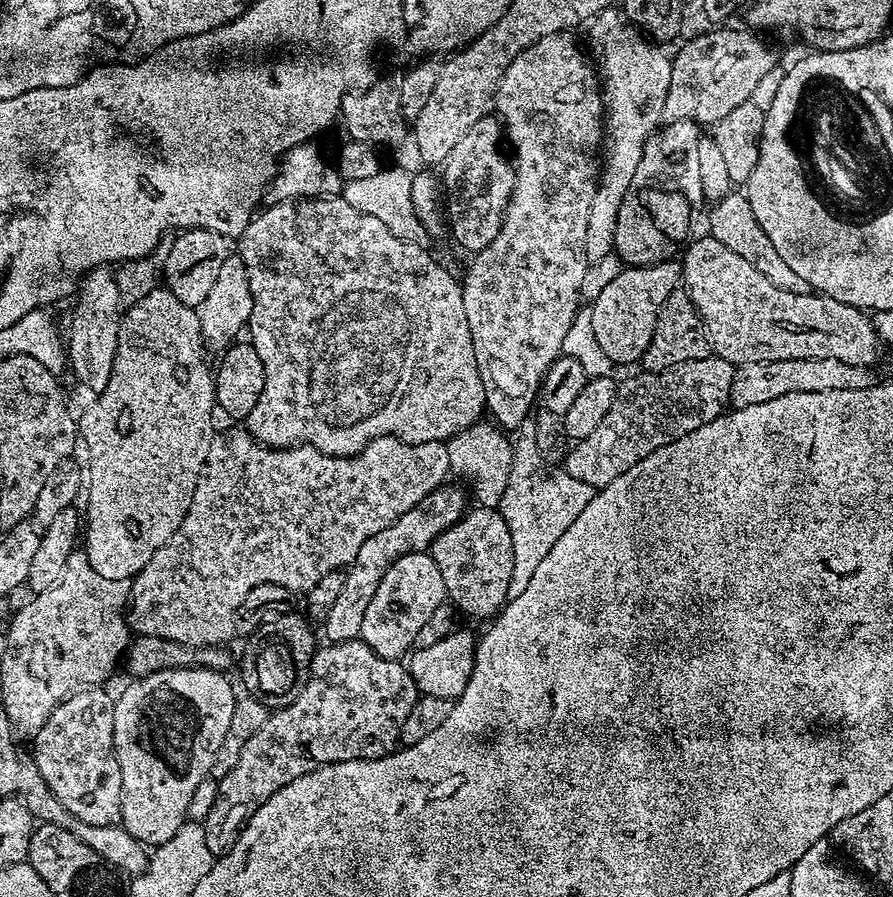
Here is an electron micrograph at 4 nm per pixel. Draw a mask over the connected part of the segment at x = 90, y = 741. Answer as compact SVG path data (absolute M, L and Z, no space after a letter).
M89 686L81 688L79 692L72 693L68 699L56 705L56 709L50 714L50 718L46 718L46 726L42 726L42 730L34 738L34 744L36 744L34 759L38 766L38 774L42 774L42 778L46 778L46 786L52 791L54 798L58 798L58 802L62 802L62 806L66 806L66 810L70 810L70 814L74 814L74 818L78 818L82 822L90 822L90 826L120 824L120 815L122 814L122 770L118 770L118 758L114 750L114 706L116 701L113 693L103 692L104 690L100 686Z

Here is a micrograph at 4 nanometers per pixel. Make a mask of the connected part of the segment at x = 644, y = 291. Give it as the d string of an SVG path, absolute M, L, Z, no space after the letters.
M672 258L661 260L658 264L628 266L618 278L603 287L596 300L591 301L594 338L598 338L602 354L606 354L613 365L643 361L646 346L650 346L650 334L654 334L654 322L658 322L658 310L662 310L662 302L677 291L681 280L681 265Z

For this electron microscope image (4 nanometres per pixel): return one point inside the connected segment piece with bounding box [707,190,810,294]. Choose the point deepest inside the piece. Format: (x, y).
(731, 222)

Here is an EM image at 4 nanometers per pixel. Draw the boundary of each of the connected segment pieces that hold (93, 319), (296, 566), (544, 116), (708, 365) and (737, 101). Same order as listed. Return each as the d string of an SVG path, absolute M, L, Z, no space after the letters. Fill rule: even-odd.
M111 267L91 268L78 285L75 297L76 309L72 312L72 333L66 336L67 363L70 372L92 391L98 394L110 382L114 366L114 354L118 346L121 328L122 301L115 271ZM80 296L80 297L79 297Z
M228 427L232 428L226 429L225 432L217 431L213 435L210 450L206 454L206 462L200 471L198 486L194 486L194 498L190 502L190 510L186 510L186 518L182 518L178 530L174 530L172 537L144 560L143 570L135 573L132 580L130 624L133 629L137 628L135 631L141 636L178 642L186 645L190 650L227 645L227 640L236 636L234 618L238 606L242 606L242 598L246 598L246 594L250 594L254 586L277 584L286 586L294 594L307 594L314 586L314 582L321 580L324 575L347 569L348 565L354 562L354 554L358 554L366 538L374 538L378 530L386 530L386 526L390 526L399 516L406 514L406 510L418 506L418 502L422 502L426 494L441 487L445 483L444 479L450 476L451 464L447 454L447 443L442 440L411 444L402 442L397 436L383 436L374 438L361 452L356 452L353 456L331 456L322 450L311 448L309 444L270 448L255 440L247 427Z
M567 31L555 32L549 36L538 38L530 47L523 48L512 59L510 66L506 66L500 84L496 87L494 112L502 121L502 132L506 137L507 147L508 144L512 147L510 159L513 168L516 170L516 181L508 198L504 219L500 221L498 238L494 238L494 242L490 242L490 246L486 246L482 251L471 257L472 265L469 266L468 273L462 276L462 306L466 306L466 322L470 326L470 334L474 342L474 354L482 378L485 407L493 421L508 432L517 431L524 418L531 413L531 406L532 404L535 405L537 401L540 384L543 383L549 366L555 362L557 356L561 355L564 349L566 330L570 330L570 326L582 304L580 287L582 286L583 274L585 274L590 263L584 253L584 243L586 242L586 222L590 222L590 202L594 202L598 173L602 167L604 101L602 99L602 84L598 79L597 69L593 65L592 68L588 65L589 57L586 52L586 57L584 57L583 50L576 45L576 40L572 36L575 35L569 34Z
M713 354L694 362L682 362L669 372L637 372L637 376L628 376L617 383L614 402L594 430L602 430L604 424L640 424L640 418L648 418L646 434L648 444L652 444L650 452L653 452L690 434L690 430L698 430L698 426L706 426L706 422L724 415L732 398L732 390L726 390L726 394L722 394L717 414L714 400L708 400L708 394L704 394L704 390L700 392L700 384L732 384L736 368L721 356ZM680 390L684 396L680 396Z
M728 26L713 27L716 28L713 32L704 32L701 36L686 41L677 50L676 56L671 57L670 84L666 90L663 114L663 119L667 123L679 125L681 122L695 122L694 120L697 120L697 125L714 126L719 120L726 118L726 114L730 114L730 110L749 103L760 79L778 64L775 50L760 37L763 35L757 34L747 27L744 27L745 29L724 27Z

